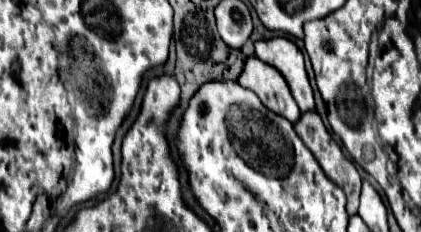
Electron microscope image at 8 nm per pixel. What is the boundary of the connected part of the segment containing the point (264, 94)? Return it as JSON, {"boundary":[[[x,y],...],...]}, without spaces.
{"boundary":[[[248,56],[242,74],[238,76],[238,84],[252,90],[268,110],[284,116],[292,124],[300,118],[298,104],[294,102],[284,76],[274,66]]]}

